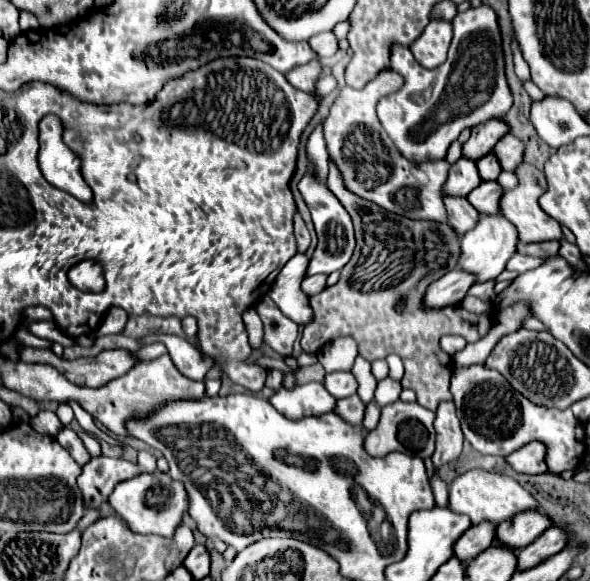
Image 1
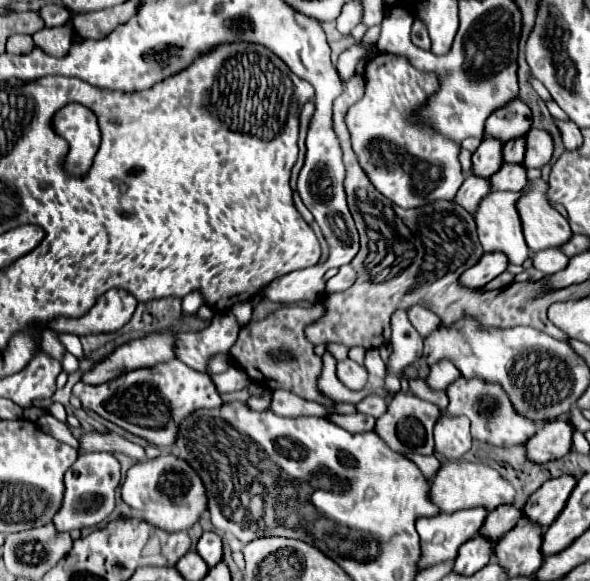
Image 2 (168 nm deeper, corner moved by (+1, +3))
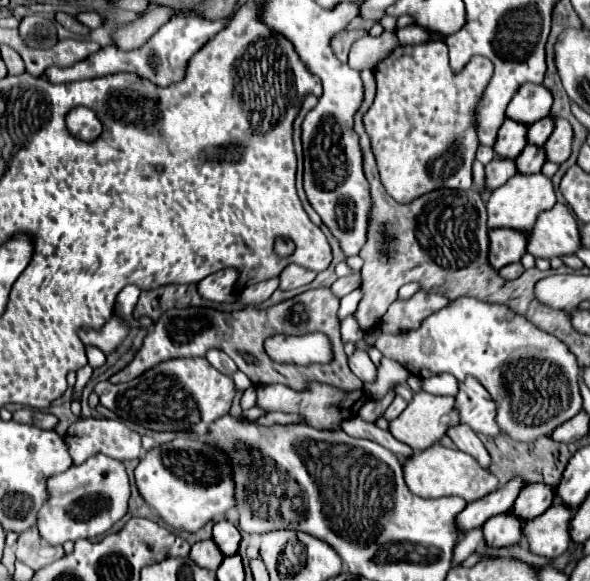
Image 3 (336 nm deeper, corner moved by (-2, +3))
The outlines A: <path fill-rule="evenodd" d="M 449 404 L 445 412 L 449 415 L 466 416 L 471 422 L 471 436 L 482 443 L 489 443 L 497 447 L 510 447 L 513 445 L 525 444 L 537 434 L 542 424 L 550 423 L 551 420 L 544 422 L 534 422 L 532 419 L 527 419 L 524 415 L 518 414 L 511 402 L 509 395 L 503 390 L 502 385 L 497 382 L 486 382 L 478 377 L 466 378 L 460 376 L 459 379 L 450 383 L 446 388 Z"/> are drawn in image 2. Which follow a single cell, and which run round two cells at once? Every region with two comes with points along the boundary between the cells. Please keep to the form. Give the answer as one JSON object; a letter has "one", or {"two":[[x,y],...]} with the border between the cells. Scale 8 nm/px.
{"A":"one"}

